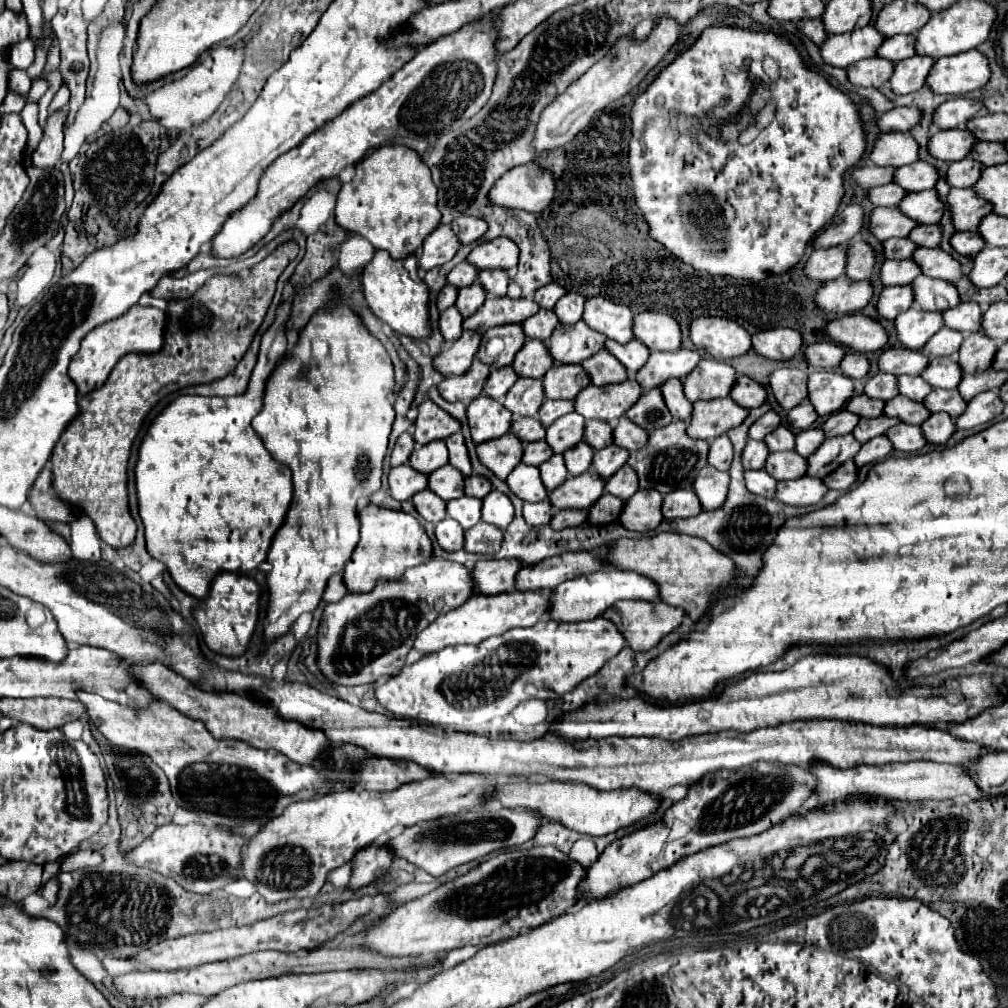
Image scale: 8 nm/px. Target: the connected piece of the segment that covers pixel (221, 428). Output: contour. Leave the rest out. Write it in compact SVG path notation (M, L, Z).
M283 300L277 308L275 322L263 334L259 360L245 396L179 396L153 420L139 448L135 486L139 496L139 516L145 524L147 552L165 564L173 582L185 594L197 600L205 600L209 596L211 582L219 572L249 574L267 560L269 542L285 520L285 510L293 498L291 470L271 456L259 434L251 428L253 416L259 414L263 406L261 398L265 382L287 352L285 326L291 318L291 308L293 300Z

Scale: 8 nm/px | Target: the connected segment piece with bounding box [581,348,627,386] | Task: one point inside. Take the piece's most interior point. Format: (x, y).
(603, 368)

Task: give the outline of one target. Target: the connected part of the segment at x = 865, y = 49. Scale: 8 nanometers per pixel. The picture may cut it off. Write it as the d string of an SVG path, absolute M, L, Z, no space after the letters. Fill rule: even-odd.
M867 24L849 34L831 34L821 46L821 56L831 66L847 68L857 60L875 56L883 42L885 36L873 24Z

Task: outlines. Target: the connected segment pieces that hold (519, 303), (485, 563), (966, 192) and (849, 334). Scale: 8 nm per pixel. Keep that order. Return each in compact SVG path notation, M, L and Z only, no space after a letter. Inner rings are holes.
M489 296L485 304L465 320L465 330L481 330L487 332L493 326L503 326L503 324L519 324L525 318L537 314L539 306L533 300L527 298L507 298L507 296Z
M519 558L501 560L479 560L473 568L473 580L477 582L477 592L481 594L501 594L515 588L517 572L525 566Z
M951 188L947 200L957 230L977 230L981 220L993 212L993 204L977 196L973 188Z
M861 312L847 314L829 322L825 332L833 342L849 346L851 350L863 352L863 354L883 350L889 340L887 330L877 320Z

